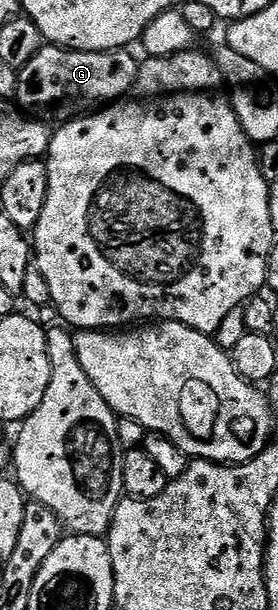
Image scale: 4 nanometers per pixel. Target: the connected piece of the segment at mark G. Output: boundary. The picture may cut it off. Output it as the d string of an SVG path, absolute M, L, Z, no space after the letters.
M43 45L42 49L36 52L36 56L32 56L32 60L28 60L28 64L24 64L18 70L16 102L19 104L17 105L27 106L27 108L22 108L30 112L38 112L34 110L46 110L49 106L66 106L69 102L113 103L129 91L134 78L138 75L139 63L134 62L130 52L126 48L121 50L67 50L65 46Z

